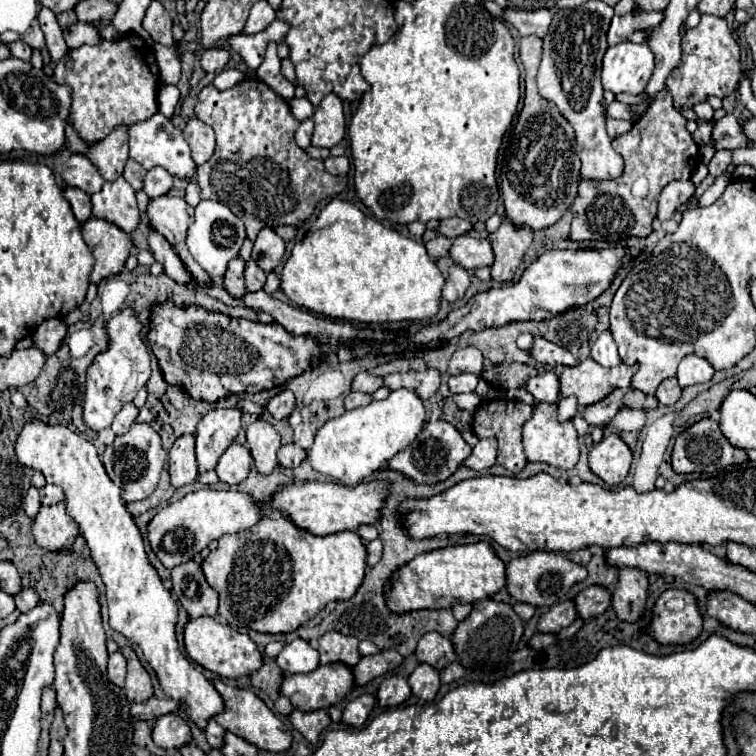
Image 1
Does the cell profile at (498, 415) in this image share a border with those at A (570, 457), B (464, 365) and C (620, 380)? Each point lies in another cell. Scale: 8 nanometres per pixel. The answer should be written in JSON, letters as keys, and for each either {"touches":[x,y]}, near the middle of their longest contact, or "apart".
{"A":{"touches":[521,435]},"B":"apart","C":"apart"}

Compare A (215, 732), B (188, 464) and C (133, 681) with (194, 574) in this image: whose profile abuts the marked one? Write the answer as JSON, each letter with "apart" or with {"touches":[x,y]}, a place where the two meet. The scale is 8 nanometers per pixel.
{"A":"apart","B":"apart","C":"apart"}

